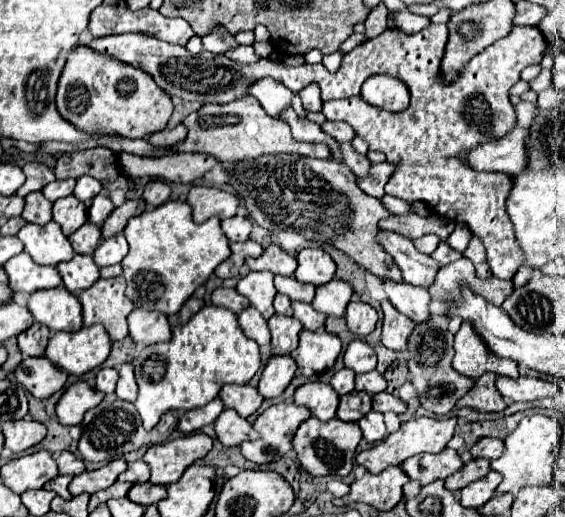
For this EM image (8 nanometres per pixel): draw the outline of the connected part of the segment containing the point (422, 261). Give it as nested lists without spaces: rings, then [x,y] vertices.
[[[385,230],[379,234],[379,242],[399,264],[405,282],[423,288],[429,288],[435,282],[439,264],[431,256],[419,252],[409,238]]]

